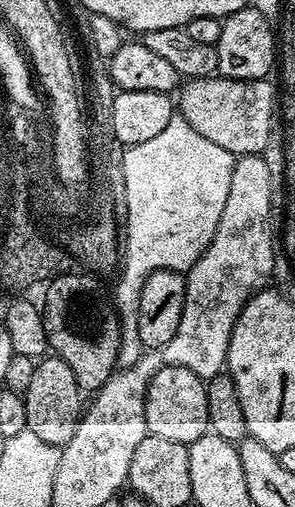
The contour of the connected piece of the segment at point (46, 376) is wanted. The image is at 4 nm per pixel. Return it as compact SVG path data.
M54 354L44 355L36 363L29 386L22 394L28 432L37 434L41 442L56 446L67 444L69 438L73 438L75 427L85 408L85 400L77 386L77 378L73 378L73 370L65 366L63 359Z

